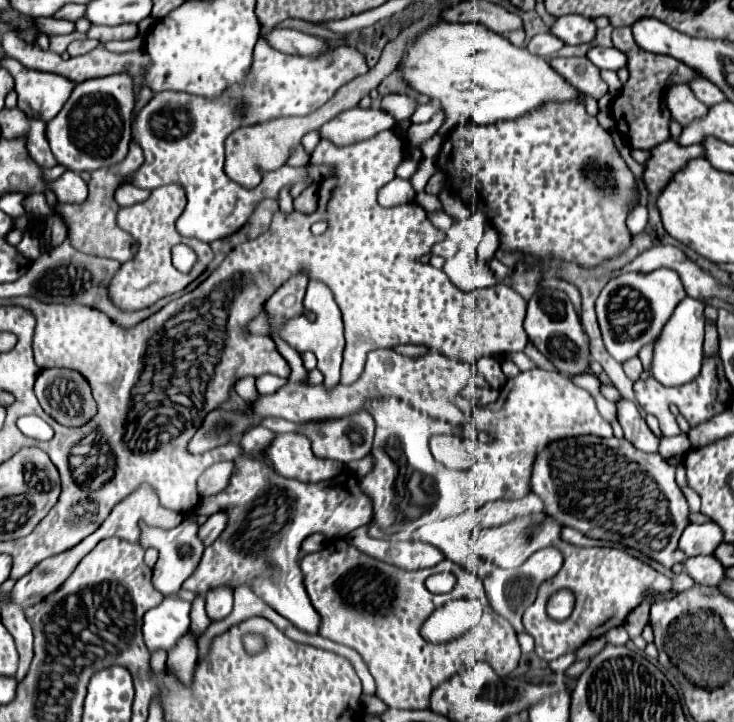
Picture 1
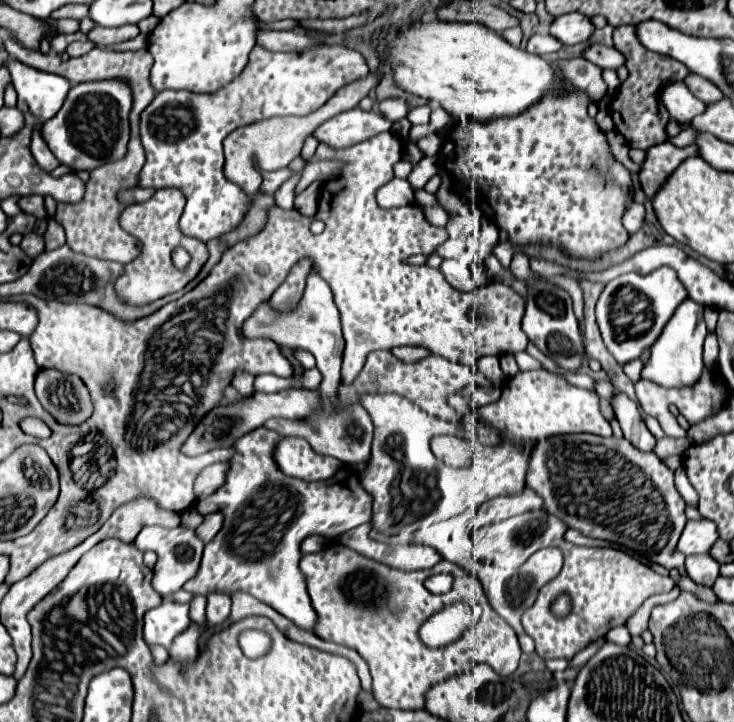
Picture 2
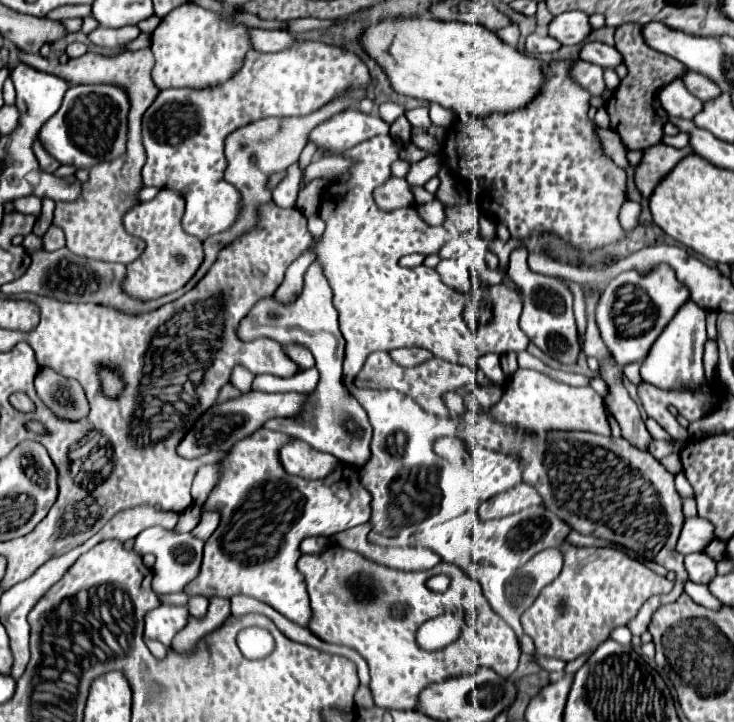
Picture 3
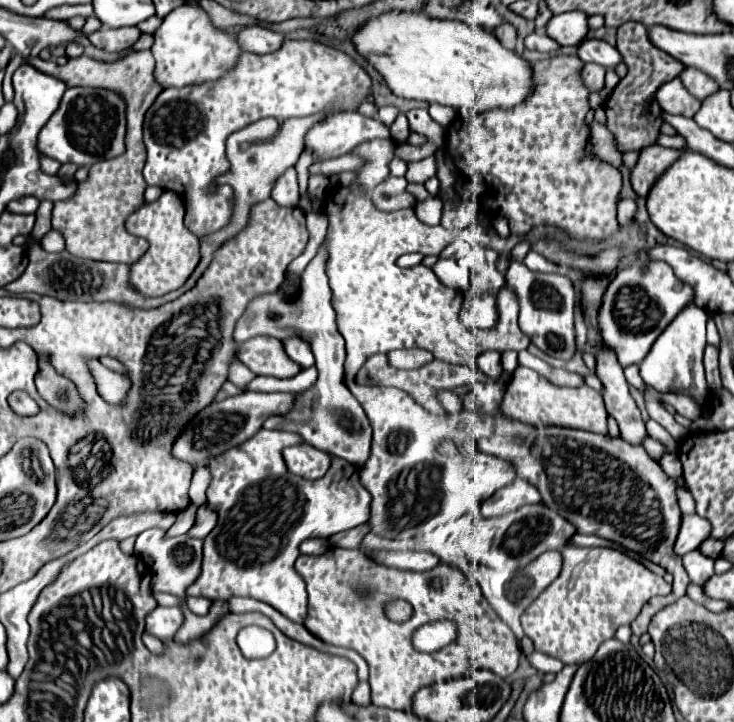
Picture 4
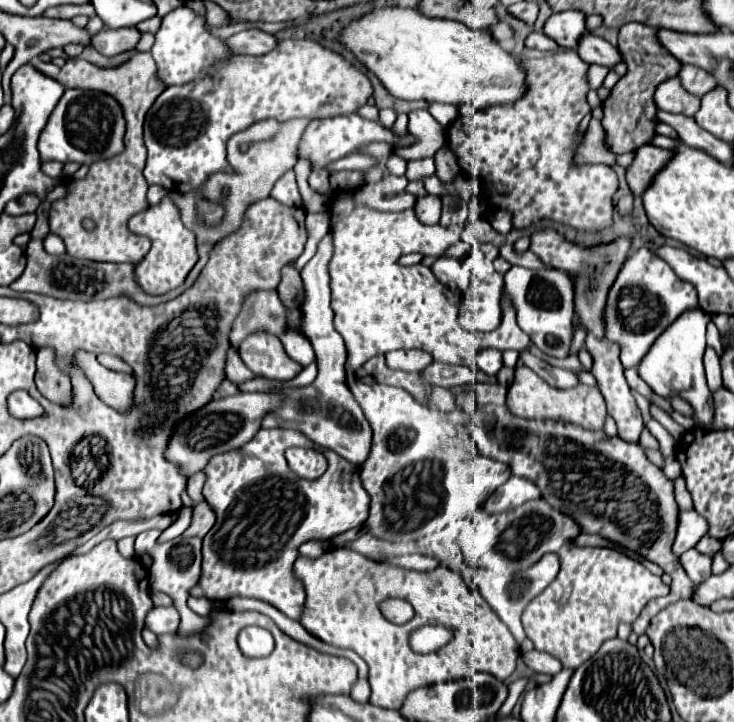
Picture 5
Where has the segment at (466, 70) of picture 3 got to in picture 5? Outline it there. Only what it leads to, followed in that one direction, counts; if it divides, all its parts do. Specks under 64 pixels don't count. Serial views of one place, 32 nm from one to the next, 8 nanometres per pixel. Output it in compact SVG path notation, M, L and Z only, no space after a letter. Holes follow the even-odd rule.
M384 6L376 8L344 26L338 36L338 42L348 48L354 58L358 58L380 82L382 86L396 98L402 100L428 100L428 102L448 102L448 104L462 104L468 102L476 110L484 110L494 104L508 104L516 102L524 94L524 70L520 62L502 50L488 32L472 30L454 20L440 20L440 18L426 18L418 10L400 8L400 6Z

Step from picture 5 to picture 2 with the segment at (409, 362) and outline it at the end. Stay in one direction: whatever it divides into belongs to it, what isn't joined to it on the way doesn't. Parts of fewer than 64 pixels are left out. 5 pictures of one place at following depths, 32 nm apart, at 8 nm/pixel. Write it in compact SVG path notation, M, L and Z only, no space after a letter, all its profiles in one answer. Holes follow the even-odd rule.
M404 346L404 348L394 348L392 350L394 356L398 356L404 362L414 362L414 360L424 360L426 356L430 356L430 352L426 348L416 348L416 346Z

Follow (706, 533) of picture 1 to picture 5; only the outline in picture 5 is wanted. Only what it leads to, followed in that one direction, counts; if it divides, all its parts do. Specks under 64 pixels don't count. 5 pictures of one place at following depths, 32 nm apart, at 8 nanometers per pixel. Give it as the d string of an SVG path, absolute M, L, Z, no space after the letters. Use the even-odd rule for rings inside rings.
M680 510L678 514L678 530L676 530L676 540L672 546L672 552L676 556L680 556L682 552L690 550L696 546L696 542L708 532L708 522L704 520L704 516L700 516L698 512L690 510Z

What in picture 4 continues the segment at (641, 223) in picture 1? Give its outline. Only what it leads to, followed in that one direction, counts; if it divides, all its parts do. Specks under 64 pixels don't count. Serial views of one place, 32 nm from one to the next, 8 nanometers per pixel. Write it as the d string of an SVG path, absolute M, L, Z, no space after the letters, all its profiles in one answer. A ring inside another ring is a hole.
M622 198L618 202L618 222L620 224L628 224L634 218L634 212L636 212L636 202L634 200Z

